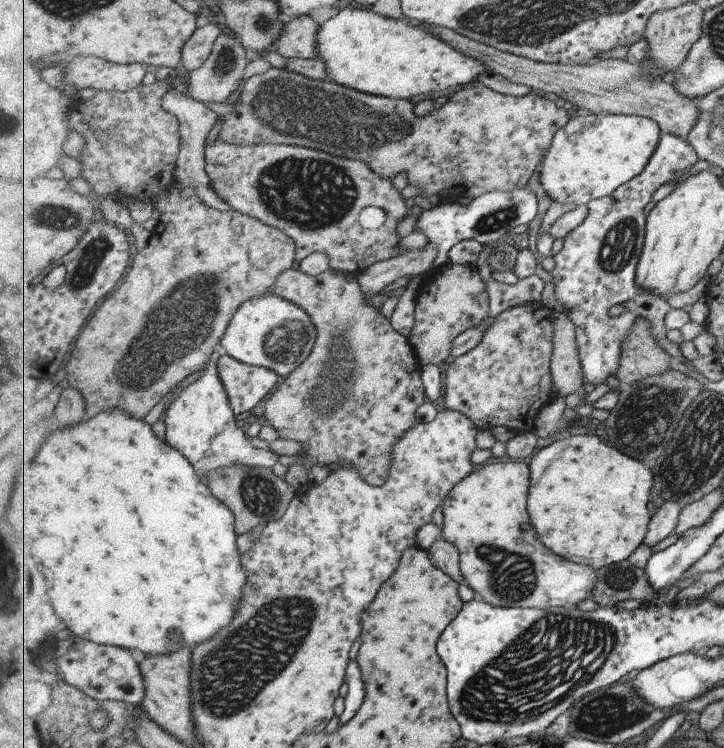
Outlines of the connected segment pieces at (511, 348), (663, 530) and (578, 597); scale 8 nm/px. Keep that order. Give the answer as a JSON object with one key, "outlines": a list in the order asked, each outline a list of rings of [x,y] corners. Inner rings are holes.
{"outlines":[[[[527,304],[527,306],[517,306],[517,308],[511,308],[502,312],[499,316],[496,316],[495,322],[485,330],[484,337],[474,349],[467,351],[464,355],[452,359],[449,366],[445,368],[445,391],[442,399],[442,405],[444,408],[453,409],[469,416],[469,420],[473,420],[473,424],[477,428],[492,428],[492,426],[505,426],[515,434],[529,434],[535,432],[535,422],[541,414],[541,410],[545,410],[545,406],[554,401],[555,392],[553,392],[553,378],[551,378],[551,354],[553,354],[553,324],[554,320],[551,315],[553,312],[547,308],[544,304]]],[[[675,500],[661,503],[659,510],[652,517],[647,538],[644,544],[650,549],[655,548],[661,540],[665,540],[677,528],[677,522],[682,514],[683,506]]],[[[493,462],[474,471],[445,498],[441,534],[459,549],[463,578],[476,598],[498,607],[579,606],[585,598],[593,597],[597,571],[561,560],[541,542],[529,518],[531,476],[530,465],[525,462]],[[537,578],[545,592],[537,592]]]]}

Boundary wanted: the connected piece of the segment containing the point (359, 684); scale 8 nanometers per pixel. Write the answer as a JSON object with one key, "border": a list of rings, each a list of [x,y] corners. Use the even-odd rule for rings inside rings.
{"border":[[[349,659],[345,683],[347,684],[347,693],[343,697],[343,711],[338,717],[338,726],[349,724],[355,718],[355,715],[360,711],[365,696],[367,696],[367,692],[365,692],[366,684],[362,679],[362,672],[357,660]]]}

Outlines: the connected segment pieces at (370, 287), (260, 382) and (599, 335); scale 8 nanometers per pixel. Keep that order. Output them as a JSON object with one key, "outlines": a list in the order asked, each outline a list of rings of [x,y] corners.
{"outlines":[[[[427,243],[423,248],[411,249],[391,259],[377,261],[358,275],[363,294],[367,301],[378,302],[387,294],[385,288],[395,284],[401,278],[417,280],[428,272],[437,258],[437,248],[434,243]]],[[[226,353],[219,357],[217,363],[221,382],[235,414],[253,410],[279,386],[279,374],[270,368],[241,362]]],[[[664,134],[651,162],[641,175],[620,186],[611,196],[592,200],[583,224],[571,230],[563,239],[562,249],[554,256],[555,270],[551,273],[554,295],[568,311],[576,329],[578,357],[584,373],[584,389],[598,387],[614,376],[621,364],[625,340],[631,336],[638,314],[627,311],[611,317],[609,309],[629,302],[645,290],[637,284],[636,274],[644,251],[648,216],[645,206],[653,192],[668,183],[675,183],[679,172],[701,166],[701,160],[685,137]]]]}

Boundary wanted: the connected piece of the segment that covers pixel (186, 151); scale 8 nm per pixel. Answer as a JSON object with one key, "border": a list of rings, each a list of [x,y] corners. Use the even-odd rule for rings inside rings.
{"border":[[[175,86],[169,88],[169,92],[165,94],[163,99],[163,108],[169,110],[169,112],[175,114],[181,122],[181,128],[179,129],[181,136],[181,152],[178,159],[178,165],[175,172],[176,184],[179,189],[187,188],[187,186],[193,186],[195,196],[199,196],[205,204],[218,208],[221,211],[233,211],[227,202],[225,202],[218,194],[217,191],[211,188],[210,176],[206,169],[206,156],[205,146],[207,146],[207,136],[209,132],[213,130],[213,126],[217,122],[217,114],[209,108],[209,105],[196,101],[191,96],[185,96],[181,94]]]}

